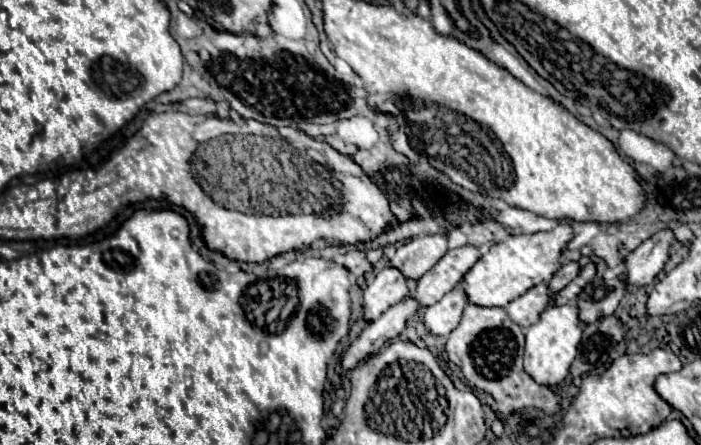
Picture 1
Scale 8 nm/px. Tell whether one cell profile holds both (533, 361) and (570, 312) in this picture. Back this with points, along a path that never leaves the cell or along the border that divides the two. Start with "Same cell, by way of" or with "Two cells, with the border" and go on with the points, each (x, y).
Same cell, by way of (545, 343)

